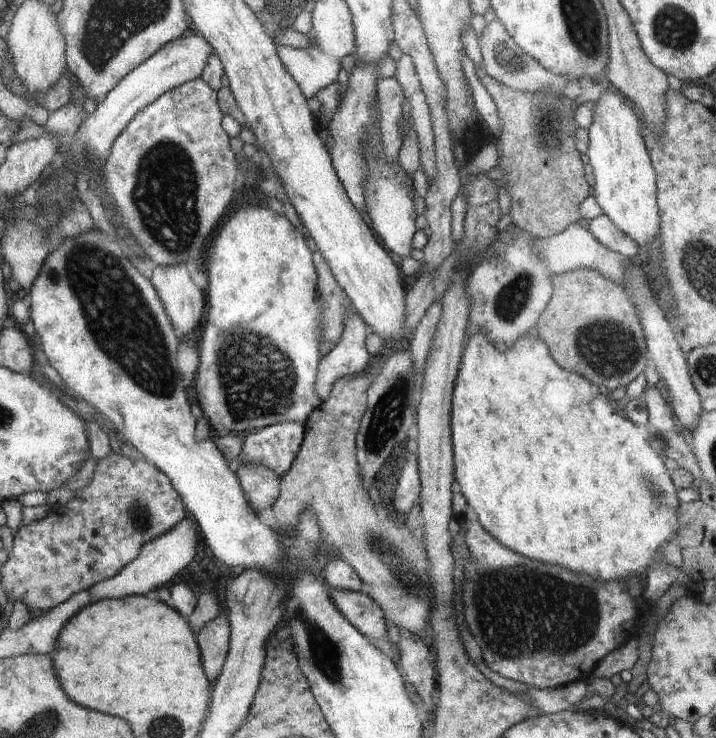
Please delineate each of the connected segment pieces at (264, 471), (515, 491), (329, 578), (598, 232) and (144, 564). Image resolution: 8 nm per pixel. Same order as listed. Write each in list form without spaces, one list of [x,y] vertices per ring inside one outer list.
[[[242,464],[236,472],[244,498],[250,504],[252,512],[259,514],[262,510],[274,506],[279,495],[279,476],[262,464]]]
[[[535,330],[518,338],[516,344],[512,348],[508,348],[506,352],[502,352],[494,344],[490,344],[490,338],[486,334],[482,334],[482,332],[476,334],[472,331],[466,348],[463,348],[451,400],[454,477],[460,484],[467,504],[470,504],[478,515],[478,522],[501,545],[532,560],[558,564],[558,566],[564,566],[574,572],[588,572],[592,578],[598,578],[598,580],[614,580],[614,582],[626,584],[628,576],[642,577],[644,587],[641,602],[652,607],[674,582],[679,582],[682,586],[684,584],[689,586],[691,582],[681,568],[668,564],[670,563],[668,560],[655,559],[657,555],[662,555],[661,549],[667,543],[675,543],[673,538],[677,537],[678,528],[680,528],[678,512],[680,512],[681,502],[677,496],[678,489],[674,486],[663,459],[650,448],[650,443],[647,440],[647,427],[636,425],[627,416],[614,412],[613,404],[598,390],[599,388],[596,388],[592,382],[588,382],[584,376],[560,368],[556,364],[556,360],[550,356],[546,342],[535,335]]]
[[[334,558],[324,570],[323,576],[329,587],[336,590],[350,590],[350,592],[360,592],[370,597],[370,586],[366,586],[356,570],[342,558]]]
[[[604,213],[588,220],[586,230],[602,246],[606,246],[606,248],[626,256],[629,260],[640,252],[638,244],[630,236],[626,236],[624,232],[620,232],[620,228],[616,228],[616,224]]]
[[[185,517],[176,524],[172,531],[147,542],[140,549],[139,555],[129,562],[120,574],[116,574],[110,580],[102,580],[88,589],[93,602],[110,598],[121,599],[126,595],[148,596],[151,591],[168,584],[180,570],[192,562],[196,554],[196,546],[199,541],[196,527],[197,524],[191,518]]]

